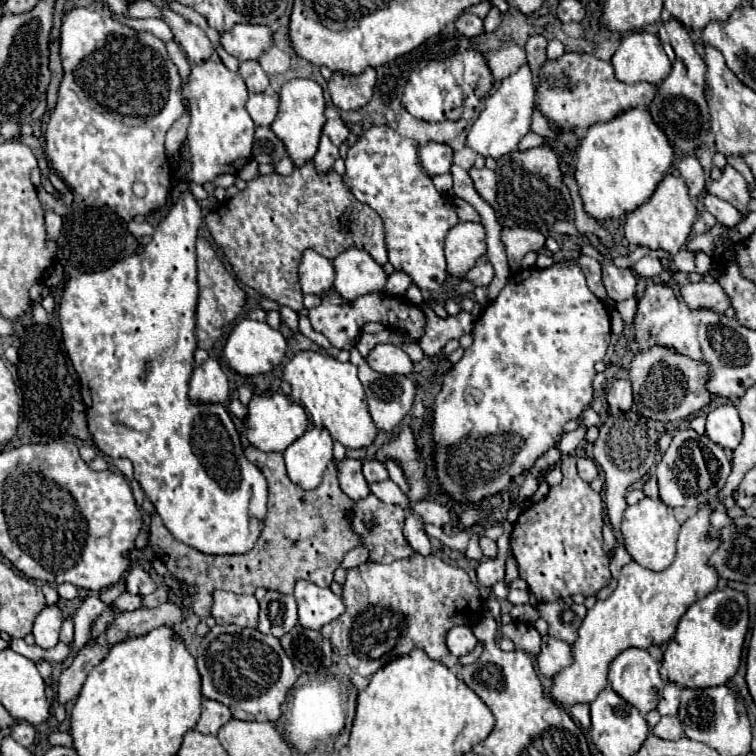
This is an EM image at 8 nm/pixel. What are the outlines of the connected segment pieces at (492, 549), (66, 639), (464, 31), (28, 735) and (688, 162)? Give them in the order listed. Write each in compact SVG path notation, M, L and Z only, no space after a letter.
M483 535L483 537L479 539L479 547L481 547L481 551L483 551L485 557L491 557L491 559L497 557L497 543L495 543L493 539L489 539L489 537Z
M65 619L59 632L59 641L70 644L74 639L74 625L71 619Z
M463 13L455 21L455 27L465 37L477 37L477 35L483 33L483 19L477 17L477 15L471 15L471 13Z
M19 721L15 727L11 727L11 737L23 747L29 747L35 739L35 727L27 721Z
M683 157L677 165L681 177L685 179L687 187L689 187L689 195L691 197L699 197L705 193L705 175L703 175L703 167L699 165L699 161L695 157Z

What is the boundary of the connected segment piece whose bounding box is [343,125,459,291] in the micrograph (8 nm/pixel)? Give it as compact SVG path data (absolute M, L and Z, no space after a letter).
M389 125L371 127L349 149L345 157L347 173L343 179L359 201L381 215L391 265L407 273L419 289L435 291L439 251L443 251L447 231L459 223L459 219L451 201L435 189L429 175L423 175L417 151L417 141L401 137Z

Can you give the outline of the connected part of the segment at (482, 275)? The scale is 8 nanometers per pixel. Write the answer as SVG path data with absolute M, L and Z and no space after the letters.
M485 255L479 257L477 263L473 265L473 269L469 269L463 279L471 281L475 287L487 287L491 283L491 279L493 279L493 267L491 267L489 259Z

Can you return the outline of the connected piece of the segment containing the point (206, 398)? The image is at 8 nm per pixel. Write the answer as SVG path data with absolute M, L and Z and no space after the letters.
M207 359L197 367L189 381L189 399L193 403L225 403L229 397L229 381L215 359Z

